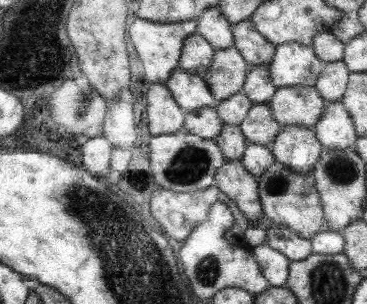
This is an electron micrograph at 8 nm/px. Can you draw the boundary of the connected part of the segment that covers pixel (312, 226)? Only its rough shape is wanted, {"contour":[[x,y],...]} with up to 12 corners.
{"contour":[[274,162],[260,183],[264,213],[311,240],[324,207],[312,174]]}

